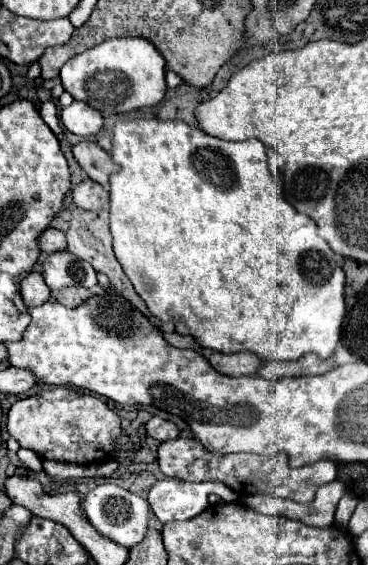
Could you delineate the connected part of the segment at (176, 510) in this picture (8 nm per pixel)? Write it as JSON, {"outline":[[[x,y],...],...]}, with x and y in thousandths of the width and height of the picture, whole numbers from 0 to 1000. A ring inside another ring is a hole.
{"outline":[[[432,848],[410,858],[399,887],[427,919],[438,926],[459,926],[459,922],[524,919],[530,912],[557,904],[568,897],[563,880],[573,873],[595,876],[617,890],[649,880],[606,855],[573,855],[573,851],[508,855],[486,848]]]}

